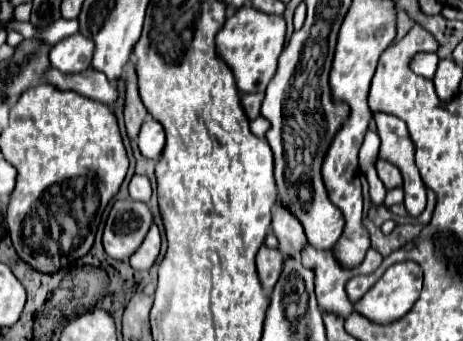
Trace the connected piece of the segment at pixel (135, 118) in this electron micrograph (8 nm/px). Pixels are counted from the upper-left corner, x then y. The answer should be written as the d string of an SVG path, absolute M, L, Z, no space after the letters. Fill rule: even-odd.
M134 63L126 73L126 103L124 103L124 121L126 121L126 131L130 139L138 137L138 131L148 117L148 111L138 95L138 85L136 85L136 69Z

